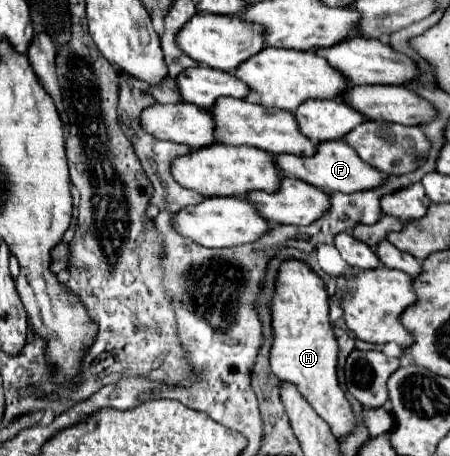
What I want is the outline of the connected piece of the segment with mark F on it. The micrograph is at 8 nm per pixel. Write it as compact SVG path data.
M340 139L334 141L322 141L318 143L318 153L310 155L310 157L296 157L296 155L274 155L276 167L280 169L280 173L284 173L286 177L296 177L302 179L304 183L310 183L326 193L330 191L340 191L340 193L354 193L354 191L364 191L364 189L372 189L384 183L386 175L374 167L370 167L368 163L364 163L354 149L350 149L346 143L342 143Z

